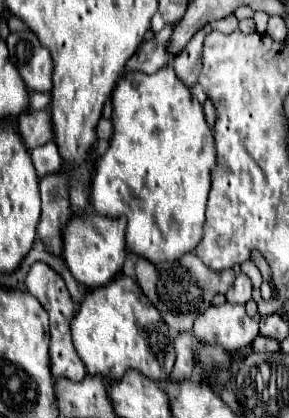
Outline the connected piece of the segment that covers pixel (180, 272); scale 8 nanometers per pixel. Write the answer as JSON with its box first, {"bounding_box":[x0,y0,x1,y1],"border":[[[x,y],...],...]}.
{"bounding_box":[137,254,235,332],"border":[[[193,254],[181,256],[177,262],[163,262],[163,264],[153,264],[147,262],[145,258],[139,258],[137,262],[137,282],[141,290],[155,302],[155,308],[161,312],[163,320],[167,322],[169,328],[183,332],[183,330],[193,330],[195,318],[211,306],[211,300],[215,294],[225,294],[235,280],[233,270],[223,270],[219,274],[207,270],[203,262]]]}

